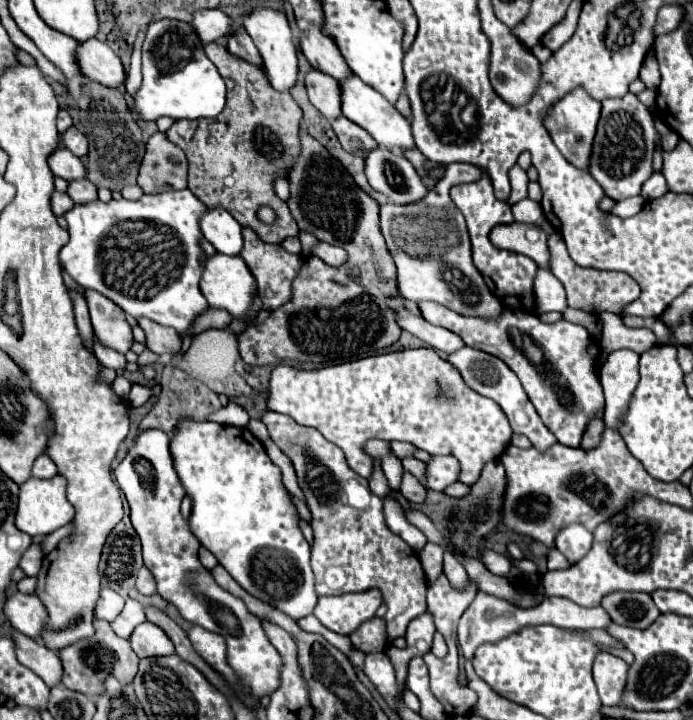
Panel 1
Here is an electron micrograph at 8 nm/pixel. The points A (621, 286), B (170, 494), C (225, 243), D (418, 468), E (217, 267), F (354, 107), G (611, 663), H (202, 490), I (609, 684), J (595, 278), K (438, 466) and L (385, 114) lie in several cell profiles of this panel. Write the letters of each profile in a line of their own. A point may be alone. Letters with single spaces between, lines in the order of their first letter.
A J
B
C
D
E
F L
G I
H
K

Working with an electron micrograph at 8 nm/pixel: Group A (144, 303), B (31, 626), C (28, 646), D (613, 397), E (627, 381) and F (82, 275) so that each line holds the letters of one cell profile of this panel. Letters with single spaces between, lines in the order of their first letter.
A F
B
C
D E

